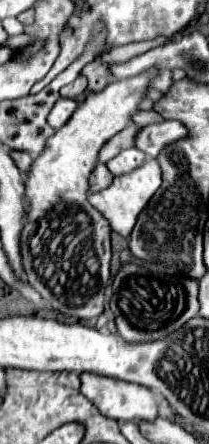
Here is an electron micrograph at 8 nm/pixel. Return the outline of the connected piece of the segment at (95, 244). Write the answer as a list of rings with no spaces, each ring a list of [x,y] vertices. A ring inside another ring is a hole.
[[[150,68],[150,70],[146,70],[146,72],[142,72],[142,74],[138,74],[138,76],[132,76],[132,78],[124,78],[124,80],[114,80],[114,82],[110,82],[104,90],[100,90],[100,92],[90,92],[88,96],[86,96],[86,100],[74,110],[74,114],[72,114],[72,118],[52,136],[52,138],[48,138],[48,142],[46,142],[46,148],[44,148],[44,152],[34,160],[34,164],[32,164],[32,168],[30,168],[30,172],[28,172],[28,180],[26,180],[26,200],[30,202],[30,210],[28,210],[28,216],[26,216],[26,222],[24,222],[24,230],[22,230],[22,268],[24,268],[24,274],[26,274],[26,278],[28,278],[28,282],[30,282],[30,286],[42,296],[42,300],[44,300],[44,304],[48,304],[52,310],[56,310],[56,312],[60,312],[60,314],[64,314],[64,316],[74,316],[74,318],[78,318],[78,320],[86,320],[86,318],[98,318],[100,314],[102,314],[102,310],[104,310],[104,300],[106,300],[106,296],[104,296],[104,290],[106,290],[106,284],[108,284],[108,278],[110,278],[110,224],[108,224],[108,220],[88,202],[88,190],[90,190],[90,186],[88,186],[88,178],[90,178],[90,174],[92,174],[92,170],[94,170],[94,166],[98,164],[98,154],[100,154],[100,150],[102,150],[102,146],[114,136],[114,134],[118,134],[124,126],[128,126],[130,122],[132,122],[132,116],[140,110],[138,106],[140,106],[140,102],[146,98],[146,92],[150,90],[150,82],[158,76],[158,68]]]

